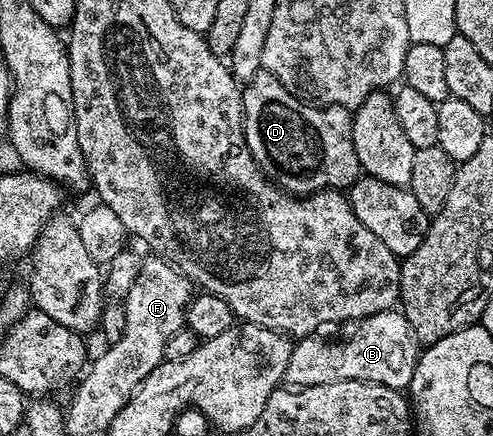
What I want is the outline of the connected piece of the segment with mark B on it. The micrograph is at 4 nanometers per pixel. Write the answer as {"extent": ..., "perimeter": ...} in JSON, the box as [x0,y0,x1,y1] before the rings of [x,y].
{"extent":[286,309,421,390],"perimeter":[[[386,309],[355,321],[353,328],[355,330],[340,341],[322,341],[319,335],[298,338],[291,347],[286,384],[302,387],[334,381],[372,381],[390,389],[406,390],[419,362],[421,346],[405,315]]]}

